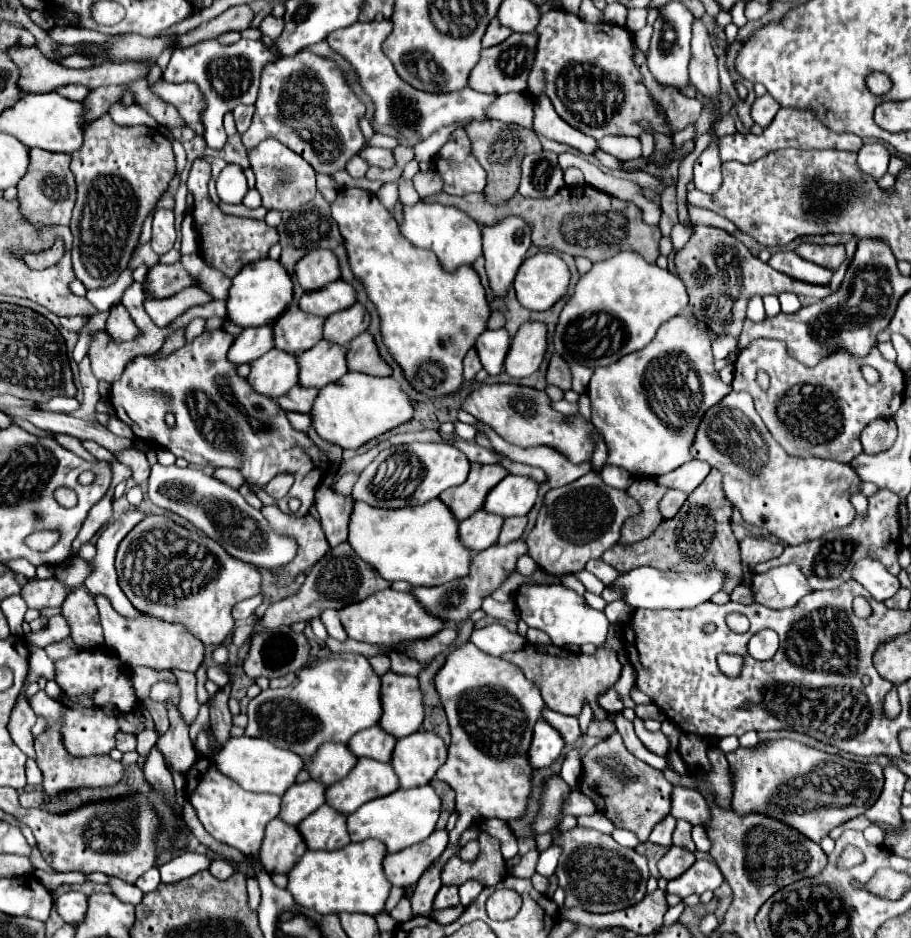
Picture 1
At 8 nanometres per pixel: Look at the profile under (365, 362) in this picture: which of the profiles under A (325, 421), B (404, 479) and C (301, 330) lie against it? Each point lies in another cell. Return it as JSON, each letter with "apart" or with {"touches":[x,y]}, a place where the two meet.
{"A":{"touches":[369,374]},"B":"apart","C":"apart"}

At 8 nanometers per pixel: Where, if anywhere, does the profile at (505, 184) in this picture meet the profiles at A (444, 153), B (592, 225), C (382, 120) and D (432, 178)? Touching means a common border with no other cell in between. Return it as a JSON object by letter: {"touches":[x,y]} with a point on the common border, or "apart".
{"A":{"touches":[477,161]},"B":{"touches":[496,205]},"C":{"touches":[478,121]},"D":"apart"}

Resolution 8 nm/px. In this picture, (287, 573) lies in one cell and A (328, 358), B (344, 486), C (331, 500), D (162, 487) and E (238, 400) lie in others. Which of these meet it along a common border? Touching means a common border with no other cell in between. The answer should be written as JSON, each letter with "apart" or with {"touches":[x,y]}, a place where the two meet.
{"A":"apart","B":"apart","C":{"touches":[324,533]},"D":{"touches":[284,536]},"E":{"touches":[279,509]}}

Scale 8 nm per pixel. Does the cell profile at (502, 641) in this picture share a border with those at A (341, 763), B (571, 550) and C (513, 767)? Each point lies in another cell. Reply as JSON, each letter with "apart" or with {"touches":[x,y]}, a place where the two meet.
{"A":"apart","B":"apart","C":{"touches":[483,650]}}

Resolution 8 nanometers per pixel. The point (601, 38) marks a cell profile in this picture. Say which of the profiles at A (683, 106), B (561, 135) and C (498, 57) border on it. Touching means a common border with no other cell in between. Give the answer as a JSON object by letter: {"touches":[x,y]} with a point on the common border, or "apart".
{"A":{"touches":[638,67]},"B":{"touches":[563,118]},"C":{"touches":[533,60]}}

